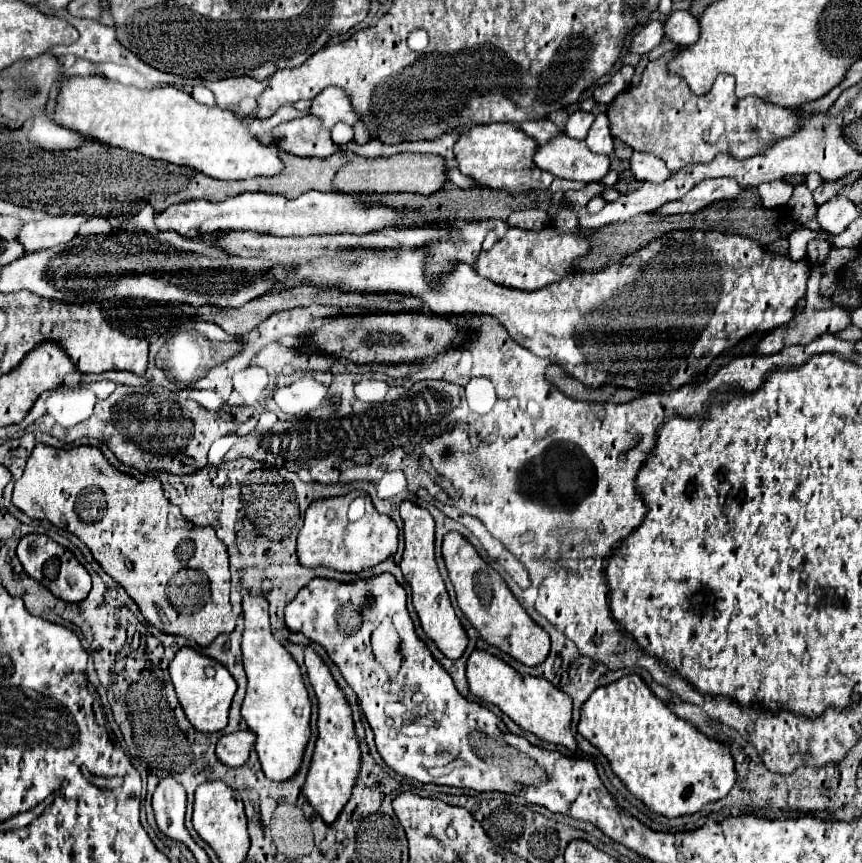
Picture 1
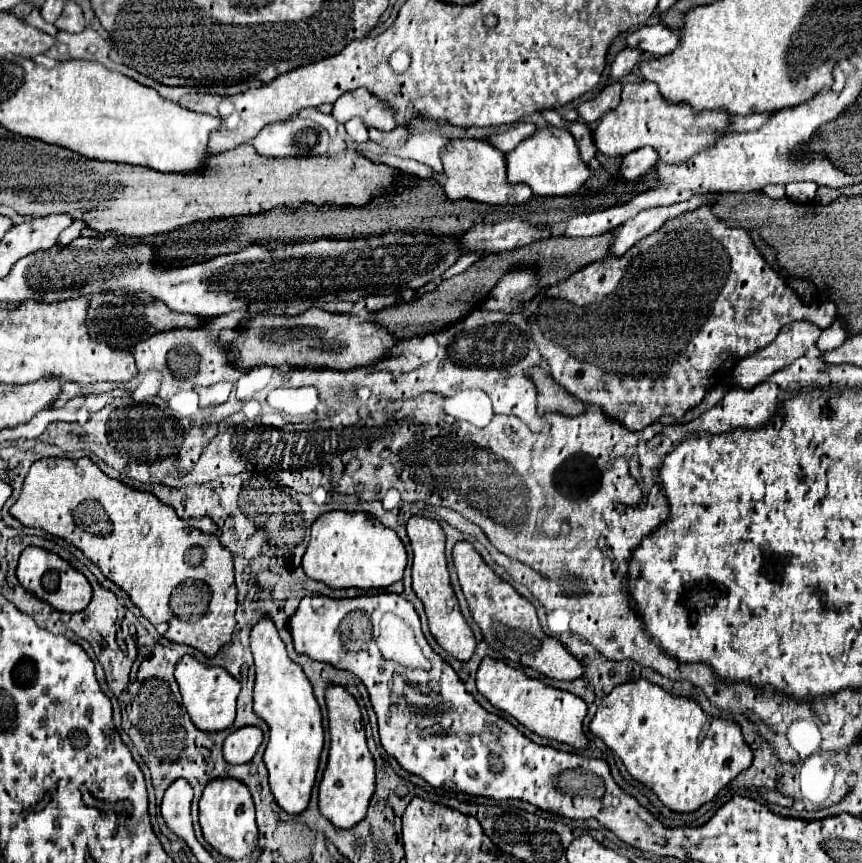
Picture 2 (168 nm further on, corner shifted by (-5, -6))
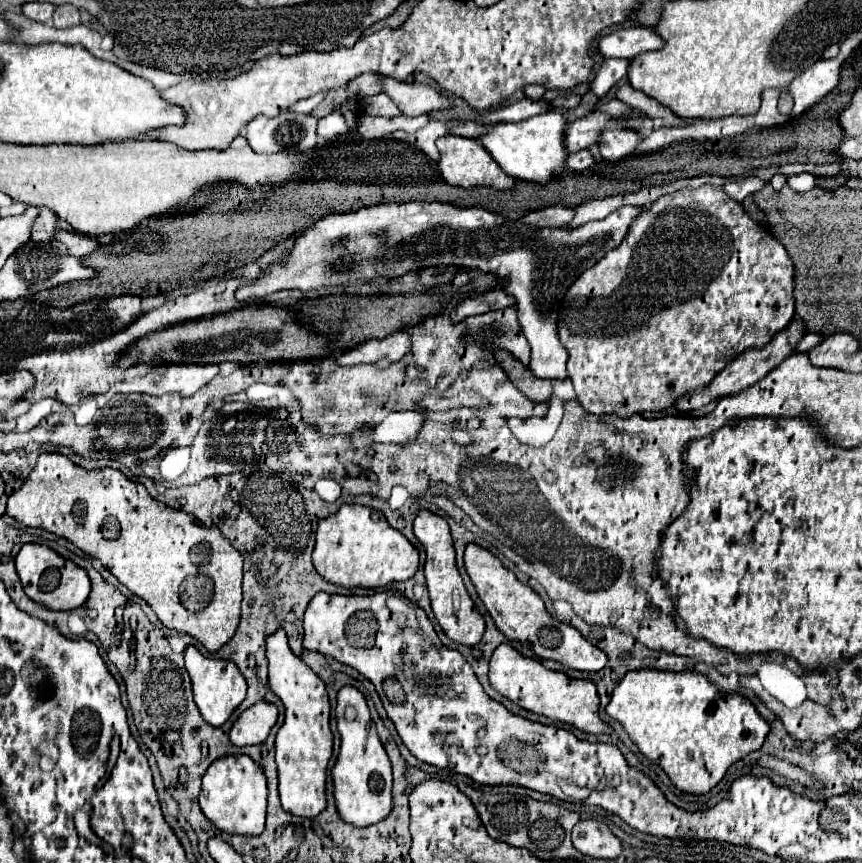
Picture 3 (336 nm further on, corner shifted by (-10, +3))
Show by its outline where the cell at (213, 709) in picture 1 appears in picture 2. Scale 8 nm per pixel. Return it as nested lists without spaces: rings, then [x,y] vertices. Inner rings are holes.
[[[184,655],[176,665],[176,681],[180,685],[184,707],[192,723],[206,733],[228,729],[236,717],[236,699],[240,693],[240,683],[224,667],[208,667],[196,661],[192,655]]]

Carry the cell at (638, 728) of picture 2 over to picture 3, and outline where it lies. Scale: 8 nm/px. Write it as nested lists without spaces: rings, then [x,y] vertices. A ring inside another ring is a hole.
[[[647,668],[627,672],[627,674],[623,676],[623,680],[615,686],[615,690],[613,690],[613,694],[611,694],[611,702],[607,704],[605,712],[607,712],[607,716],[611,716],[613,720],[621,722],[623,730],[629,734],[629,738],[633,740],[633,744],[637,744],[639,752],[641,752],[643,756],[647,756],[651,762],[655,762],[657,766],[661,766],[663,772],[671,778],[671,782],[673,782],[681,792],[685,792],[685,794],[695,794],[695,796],[707,794],[713,786],[717,786],[717,784],[721,782],[721,778],[725,776],[725,772],[729,770],[729,766],[731,766],[733,762],[745,758],[747,754],[759,750],[761,744],[763,744],[763,740],[765,740],[765,736],[769,734],[769,724],[757,714],[755,706],[753,706],[747,698],[743,698],[743,696],[739,696],[739,694],[723,694],[723,692],[719,692],[719,688],[713,686],[713,684],[709,684],[707,678],[705,678],[703,674],[699,674],[699,672],[659,672],[659,670],[647,670]]]

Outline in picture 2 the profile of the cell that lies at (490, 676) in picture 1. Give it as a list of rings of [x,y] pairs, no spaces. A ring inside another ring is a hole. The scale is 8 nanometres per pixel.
[[[492,657],[482,659],[476,675],[476,687],[496,709],[506,711],[536,735],[556,739],[572,747],[588,745],[588,737],[584,733],[584,717],[586,717],[588,705],[578,695],[554,689],[550,685],[544,685],[538,679],[530,679],[524,671],[508,667],[506,663],[496,661]]]

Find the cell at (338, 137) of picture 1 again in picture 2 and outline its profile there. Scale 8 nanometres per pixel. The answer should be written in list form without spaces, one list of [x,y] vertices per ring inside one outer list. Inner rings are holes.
[[[350,119],[350,121],[346,123],[346,131],[348,131],[348,135],[350,135],[356,143],[368,141],[368,127],[364,125],[362,119]]]

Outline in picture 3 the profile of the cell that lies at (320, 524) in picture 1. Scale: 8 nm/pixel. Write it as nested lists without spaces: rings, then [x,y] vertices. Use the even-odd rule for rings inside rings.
[[[343,504],[337,514],[323,518],[317,526],[313,566],[325,580],[343,588],[381,588],[395,580],[411,578],[419,568],[419,552],[399,530],[389,526],[383,512]]]

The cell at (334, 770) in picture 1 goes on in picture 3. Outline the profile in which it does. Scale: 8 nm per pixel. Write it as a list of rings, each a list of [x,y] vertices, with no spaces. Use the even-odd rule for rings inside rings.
[[[343,686],[337,694],[337,708],[335,708],[335,716],[337,716],[337,730],[341,734],[341,750],[337,756],[337,762],[333,766],[333,796],[335,796],[335,806],[339,816],[359,828],[371,826],[379,820],[383,820],[389,810],[391,810],[391,764],[389,758],[385,754],[385,748],[381,744],[381,740],[377,738],[377,730],[375,724],[371,724],[369,718],[369,708],[365,702],[365,696],[355,688],[355,686]]]

